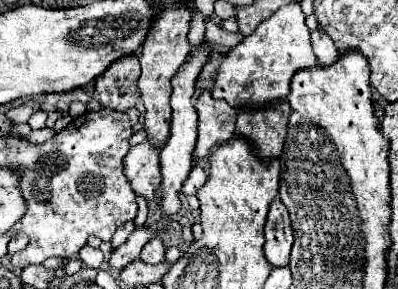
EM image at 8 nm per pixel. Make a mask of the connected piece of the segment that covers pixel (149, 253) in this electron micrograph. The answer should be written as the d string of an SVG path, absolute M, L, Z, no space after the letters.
M153 239L153 241L149 241L147 245L145 245L145 249L141 251L141 259L145 261L145 263L149 263L149 265L159 265L159 263L163 263L165 261L165 245L163 245L163 241L161 239Z

